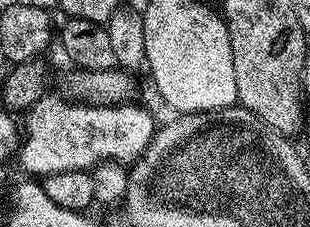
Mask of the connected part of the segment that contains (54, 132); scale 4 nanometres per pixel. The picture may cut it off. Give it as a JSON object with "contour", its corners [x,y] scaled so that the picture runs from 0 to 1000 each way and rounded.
{"contour":[[[155,414],[81,493],[55,709],[100,784],[197,767],[216,749],[297,749],[345,709],[432,727],[500,604],[506,542],[435,449],[300,458]]]}

